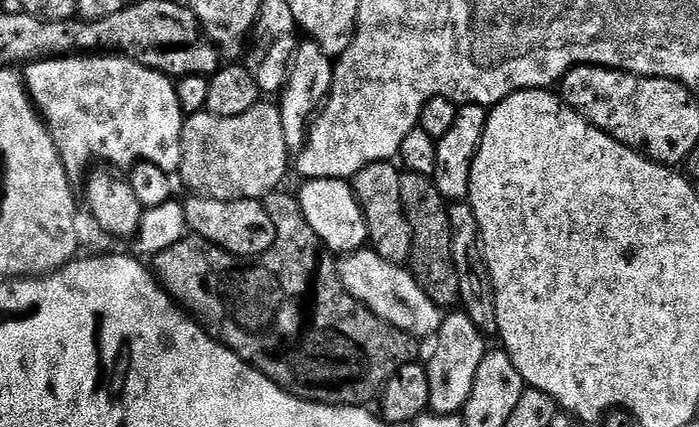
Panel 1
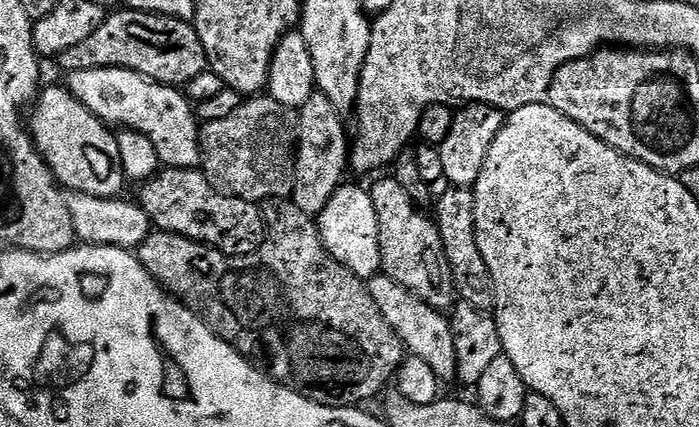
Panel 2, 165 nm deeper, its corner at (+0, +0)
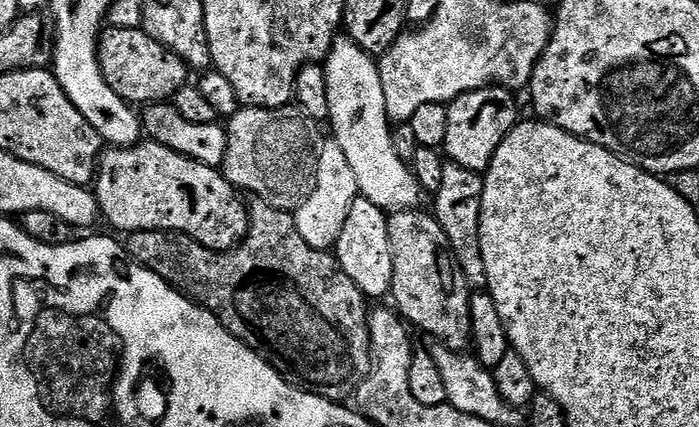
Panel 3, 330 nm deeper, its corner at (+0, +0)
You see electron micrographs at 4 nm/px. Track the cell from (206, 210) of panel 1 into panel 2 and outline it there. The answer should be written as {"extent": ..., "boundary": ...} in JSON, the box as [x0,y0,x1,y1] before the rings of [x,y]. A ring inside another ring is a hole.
{"extent":[138,167,264,256],"boundary":[[[165,167],[156,173],[150,180],[143,181],[138,197],[138,203],[145,214],[151,218],[157,229],[173,232],[179,236],[185,236],[196,240],[199,244],[208,244],[228,256],[245,256],[260,249],[264,241],[264,213],[259,203],[251,200],[243,200],[237,196],[230,196],[220,191],[203,171],[194,168],[170,168]]]}

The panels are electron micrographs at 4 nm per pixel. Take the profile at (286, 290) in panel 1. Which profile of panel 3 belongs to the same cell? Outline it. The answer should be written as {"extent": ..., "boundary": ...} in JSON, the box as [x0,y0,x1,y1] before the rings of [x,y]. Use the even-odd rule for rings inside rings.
{"extent":[126,199,372,402],"boundary":[[[253,199],[248,210],[248,237],[241,244],[237,244],[236,247],[230,248],[226,252],[210,250],[206,246],[199,244],[194,238],[184,236],[181,232],[158,231],[131,233],[126,240],[126,251],[135,263],[140,264],[146,270],[158,273],[176,291],[191,298],[208,312],[213,312],[218,318],[218,322],[222,322],[222,326],[226,326],[226,330],[230,334],[234,334],[234,338],[238,338],[243,344],[254,349],[289,384],[295,384],[296,387],[302,388],[306,392],[313,392],[315,396],[324,396],[327,400],[344,402],[347,401],[347,396],[349,399],[355,393],[360,386],[361,380],[368,375],[372,348],[372,335],[368,329],[368,318],[370,315],[369,297],[364,296],[362,290],[358,290],[358,286],[354,286],[354,278],[350,278],[350,274],[343,272],[331,251],[314,250],[314,246],[308,245],[306,238],[302,238],[302,234],[298,234],[296,217],[293,213],[283,212],[266,202]]]}

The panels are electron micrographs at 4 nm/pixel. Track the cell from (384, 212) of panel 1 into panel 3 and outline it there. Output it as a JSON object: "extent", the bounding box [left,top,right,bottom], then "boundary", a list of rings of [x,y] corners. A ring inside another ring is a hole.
{"extent":[388,208,472,353],"boundary":[[[408,208],[388,216],[392,255],[391,303],[413,329],[421,328],[437,344],[452,352],[467,353],[472,347],[470,302],[472,292],[456,267],[448,239],[431,211]],[[396,303],[396,304],[395,304]],[[416,327],[416,328],[415,328]]]}

